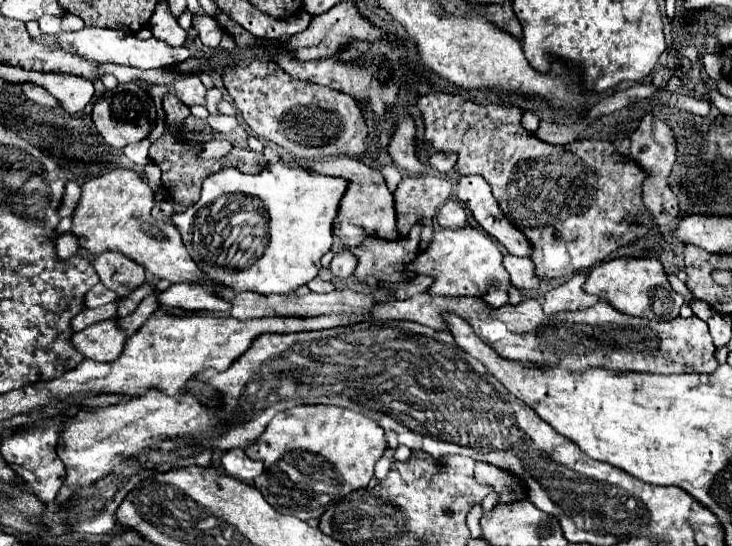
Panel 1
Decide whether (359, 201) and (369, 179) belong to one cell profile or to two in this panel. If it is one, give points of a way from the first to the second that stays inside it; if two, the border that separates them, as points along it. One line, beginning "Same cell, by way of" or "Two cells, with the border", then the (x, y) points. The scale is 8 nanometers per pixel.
Same cell, by way of (366, 191)

